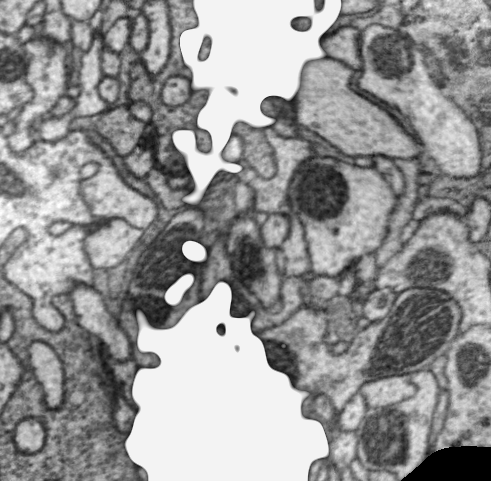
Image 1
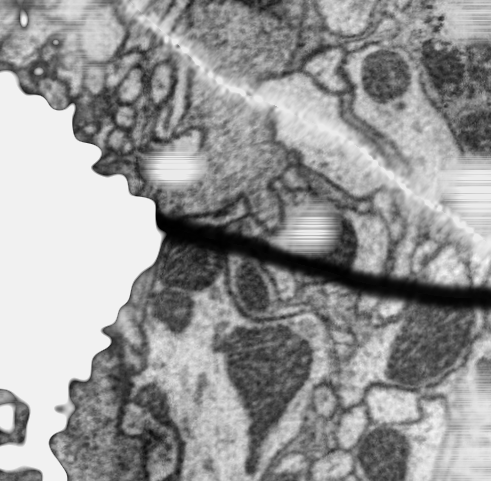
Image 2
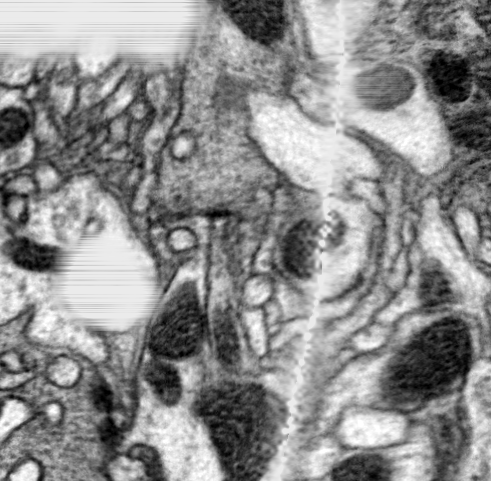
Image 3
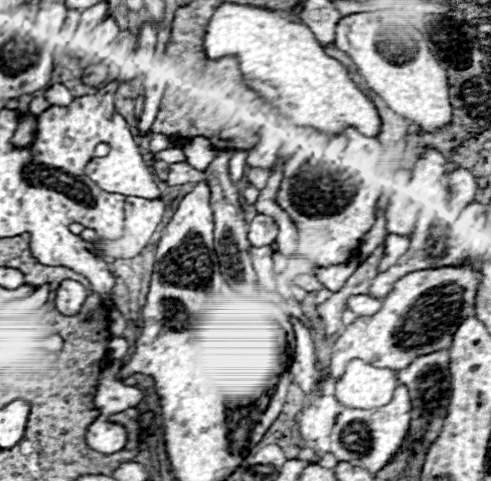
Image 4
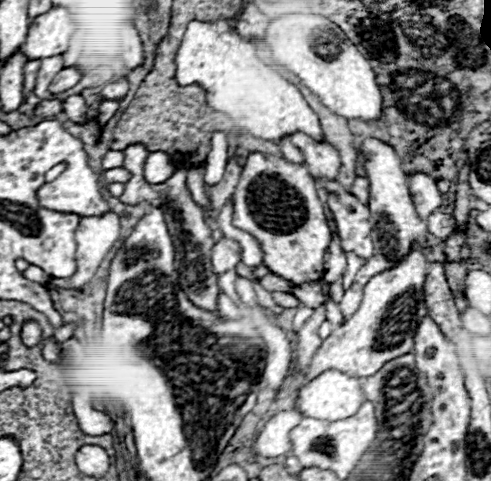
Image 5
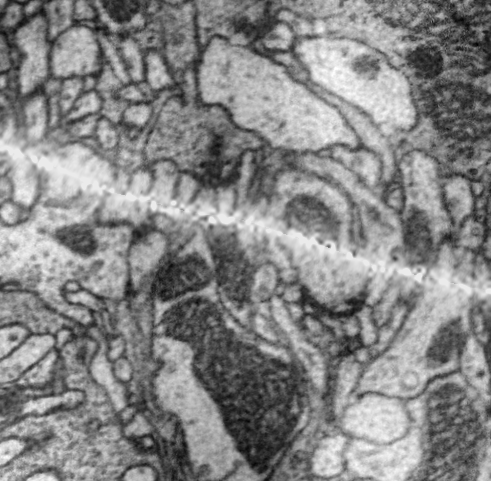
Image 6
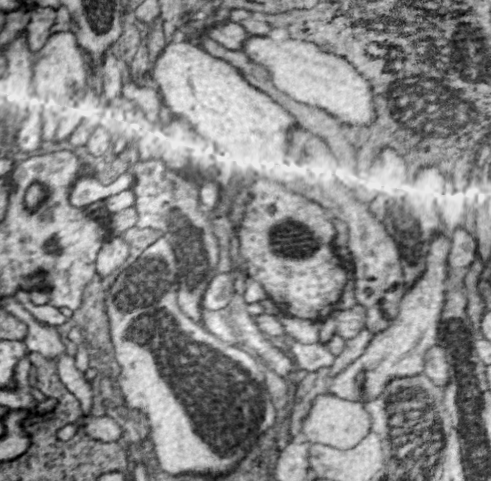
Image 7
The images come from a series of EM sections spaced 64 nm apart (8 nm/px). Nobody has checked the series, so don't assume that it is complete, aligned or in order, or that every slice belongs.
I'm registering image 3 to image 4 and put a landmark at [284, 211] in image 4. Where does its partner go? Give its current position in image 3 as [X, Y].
[277, 272]

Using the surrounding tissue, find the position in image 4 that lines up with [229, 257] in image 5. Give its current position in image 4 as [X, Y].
[259, 236]

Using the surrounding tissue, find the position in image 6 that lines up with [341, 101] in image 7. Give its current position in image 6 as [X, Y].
[373, 94]

